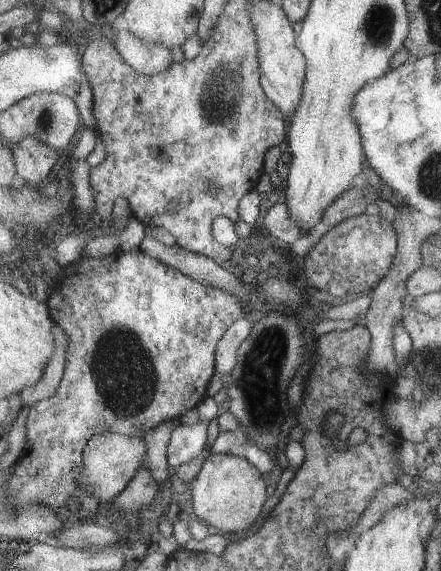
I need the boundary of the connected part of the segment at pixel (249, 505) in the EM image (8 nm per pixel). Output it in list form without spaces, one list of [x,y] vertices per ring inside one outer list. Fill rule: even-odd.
[[[211,454],[204,461],[202,469],[189,487],[193,511],[207,522],[215,532],[240,533],[250,529],[262,513],[268,501],[266,479],[258,467],[254,467],[244,456]]]

